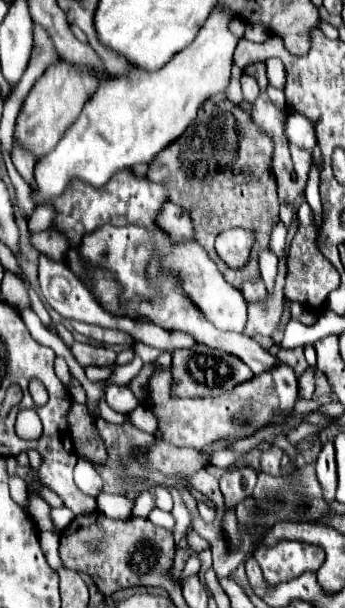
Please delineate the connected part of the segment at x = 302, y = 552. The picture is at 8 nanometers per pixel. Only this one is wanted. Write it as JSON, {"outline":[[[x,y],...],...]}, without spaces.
{"outline":[[[278,541],[270,547],[256,547],[254,559],[258,561],[270,587],[300,577],[306,571],[316,573],[326,559],[326,551],[320,545],[302,541]]]}

